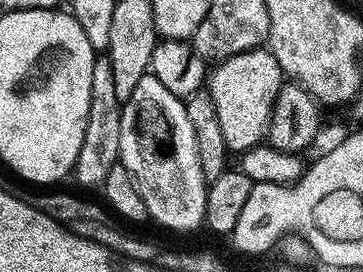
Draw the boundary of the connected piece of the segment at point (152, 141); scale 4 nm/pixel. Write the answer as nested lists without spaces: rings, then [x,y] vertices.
[[[152,75],[143,76],[139,79],[135,89],[131,92],[130,98],[127,99],[121,107],[121,130],[119,131],[119,151],[121,152],[120,164],[127,167],[127,171],[132,175],[134,181],[137,182],[137,190],[143,199],[143,203],[149,212],[148,220],[154,221],[157,225],[162,225],[165,229],[170,229],[173,233],[189,233],[192,229],[201,229],[205,223],[205,190],[207,182],[203,175],[201,164],[199,163],[199,149],[197,140],[195,139],[195,127],[187,119],[187,111],[185,110],[185,102],[180,97],[171,95],[171,91],[167,91],[167,87],[163,87],[163,83],[159,83],[159,79],[155,79]]]

